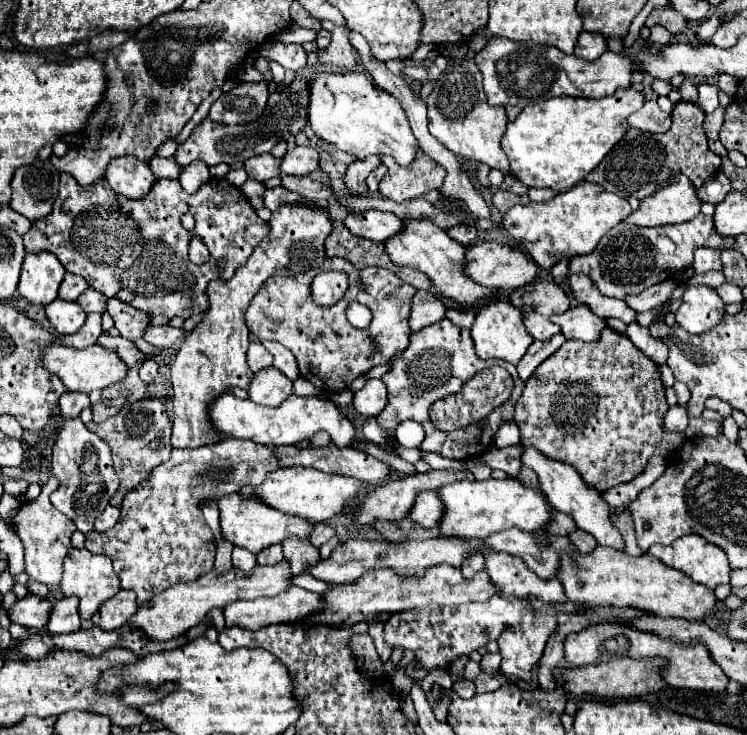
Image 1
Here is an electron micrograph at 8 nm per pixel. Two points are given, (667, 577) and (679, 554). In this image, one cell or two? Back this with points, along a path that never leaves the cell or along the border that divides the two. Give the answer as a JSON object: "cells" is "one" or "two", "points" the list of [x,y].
{"cells":"two","points":[[648,553],[661,560],[670,568],[683,570],[684,574],[687,574],[694,582],[699,582],[704,586],[708,586],[708,588],[714,589]]}

